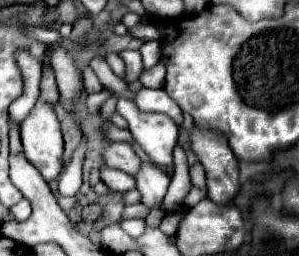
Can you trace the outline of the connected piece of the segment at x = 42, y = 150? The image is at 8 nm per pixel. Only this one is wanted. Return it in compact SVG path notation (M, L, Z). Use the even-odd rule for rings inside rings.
M43 66L41 94L39 94L33 110L29 112L29 116L21 122L21 144L23 144L25 158L41 172L41 176L45 180L53 180L63 172L63 160L61 160L61 156L63 156L63 138L61 138L61 126L59 126L57 114L53 110L57 100L59 100L59 90L57 90L53 68Z

